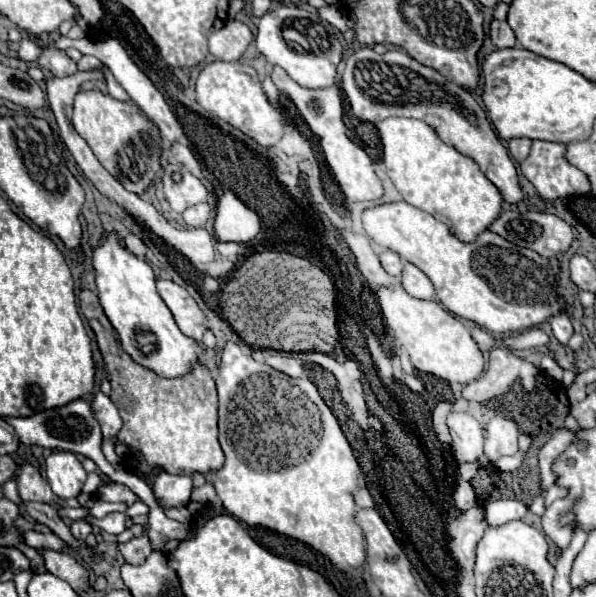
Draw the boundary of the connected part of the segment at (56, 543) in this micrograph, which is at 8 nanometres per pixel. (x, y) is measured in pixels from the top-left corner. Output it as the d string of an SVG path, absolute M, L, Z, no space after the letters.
M26 531L24 533L24 541L26 541L26 545L36 547L36 549L54 549L54 551L64 549L64 541L58 535L54 535L54 533Z

